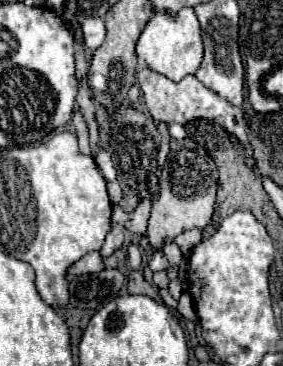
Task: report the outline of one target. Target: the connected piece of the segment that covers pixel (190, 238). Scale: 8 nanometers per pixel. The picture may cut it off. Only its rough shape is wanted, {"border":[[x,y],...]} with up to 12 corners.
{"border":[[200,229],[182,231],[174,241],[188,257],[192,245],[202,239]]}

